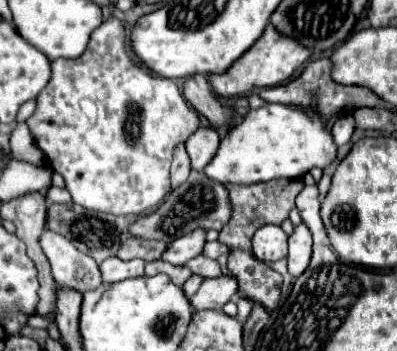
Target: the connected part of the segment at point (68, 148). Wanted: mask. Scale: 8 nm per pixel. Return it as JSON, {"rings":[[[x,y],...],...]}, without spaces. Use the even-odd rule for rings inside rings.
{"rings":[[[110,17],[106,22],[102,22],[94,32],[92,32],[92,38],[84,50],[84,54],[80,58],[74,58],[72,62],[64,60],[64,58],[58,58],[56,62],[52,62],[52,78],[50,82],[46,84],[46,88],[38,94],[36,98],[36,112],[26,120],[32,136],[34,136],[34,142],[36,146],[46,154],[50,166],[60,172],[66,180],[66,186],[68,186],[68,192],[72,196],[72,202],[88,208],[88,210],[96,210],[96,212],[108,212],[108,214],[122,214],[122,216],[128,216],[128,214],[144,214],[146,210],[158,206],[168,194],[170,194],[170,180],[168,180],[168,174],[170,174],[170,164],[172,164],[172,154],[174,154],[174,148],[182,142],[188,140],[190,134],[196,132],[196,128],[200,126],[200,116],[198,112],[184,100],[180,88],[170,82],[168,78],[160,78],[160,76],[154,76],[146,66],[142,66],[138,60],[134,60],[134,56],[126,50],[126,34],[124,34],[124,28],[120,24],[120,20],[115,17]]]}

